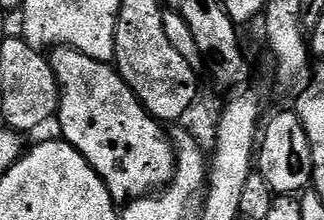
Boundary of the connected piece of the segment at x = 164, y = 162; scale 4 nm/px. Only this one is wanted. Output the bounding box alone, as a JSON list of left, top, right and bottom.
[48,46,176,203]

